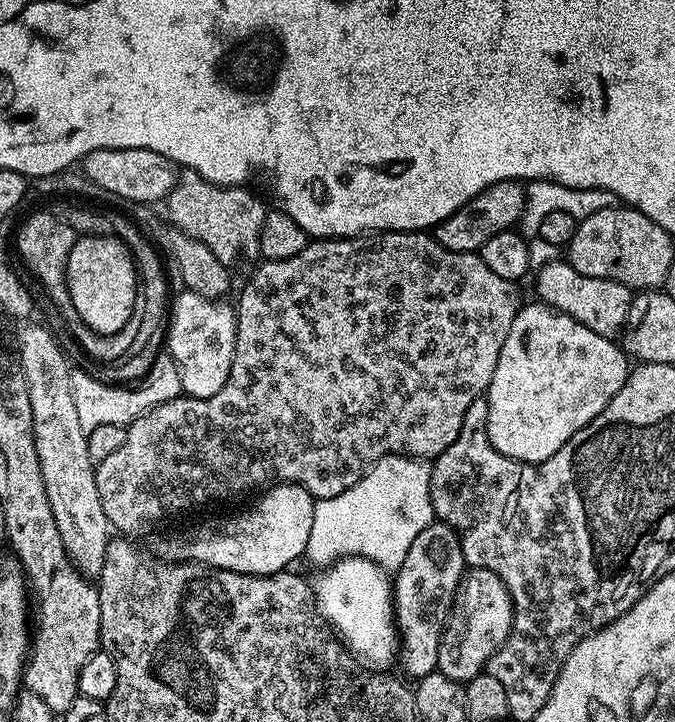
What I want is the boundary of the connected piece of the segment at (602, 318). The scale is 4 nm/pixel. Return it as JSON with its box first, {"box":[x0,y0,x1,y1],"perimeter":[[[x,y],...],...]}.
{"box":[536,258,634,338],"perimeter":[[[564,258],[541,266],[536,276],[536,292],[540,295],[537,296],[539,303],[574,318],[574,322],[582,322],[582,326],[594,330],[594,334],[609,338],[623,333],[634,295],[633,289],[622,282],[614,282],[610,278],[586,278],[586,274],[578,274],[578,270],[574,270],[574,266],[570,266]]]}

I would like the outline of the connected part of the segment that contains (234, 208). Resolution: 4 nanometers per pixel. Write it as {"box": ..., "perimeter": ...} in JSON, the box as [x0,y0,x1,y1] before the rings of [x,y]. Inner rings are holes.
{"box":[166,171,266,266],"perimeter":[[[181,171],[166,201],[171,227],[202,242],[202,246],[210,249],[210,254],[223,264],[235,266],[239,260],[257,259],[266,207],[250,189],[248,186],[215,184],[197,172]]]}

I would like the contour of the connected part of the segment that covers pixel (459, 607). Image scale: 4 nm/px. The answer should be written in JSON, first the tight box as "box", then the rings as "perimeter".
{"box":[437,568,512,682],"perimeter":[[[468,568],[464,577],[456,587],[456,595],[452,598],[452,614],[444,629],[444,637],[440,640],[441,651],[438,654],[437,669],[450,679],[467,682],[479,676],[488,666],[488,660],[506,642],[512,629],[512,599],[496,572],[485,568]]]}

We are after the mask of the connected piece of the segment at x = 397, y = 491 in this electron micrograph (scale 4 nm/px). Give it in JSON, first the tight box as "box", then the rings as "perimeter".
{"box":[306,456,432,574],"perimeter":[[[384,456],[379,464],[373,464],[370,471],[359,480],[350,490],[341,496],[326,498],[317,503],[316,521],[310,526],[310,542],[306,560],[316,564],[324,560],[327,565],[343,560],[345,556],[353,554],[367,560],[376,561],[379,568],[392,574],[397,569],[399,561],[404,559],[404,552],[410,550],[413,536],[420,533],[420,529],[430,523],[430,474],[432,465],[422,460],[413,460],[411,456]]]}

